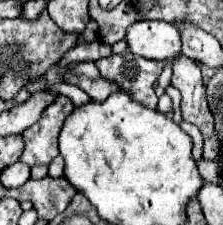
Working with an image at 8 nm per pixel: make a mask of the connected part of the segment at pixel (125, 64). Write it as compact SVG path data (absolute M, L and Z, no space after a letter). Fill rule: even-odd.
M132 52L112 54L96 62L104 78L114 80L120 88L132 92L132 98L148 108L156 108L158 96L154 94L154 82L158 80L164 62L140 58Z

